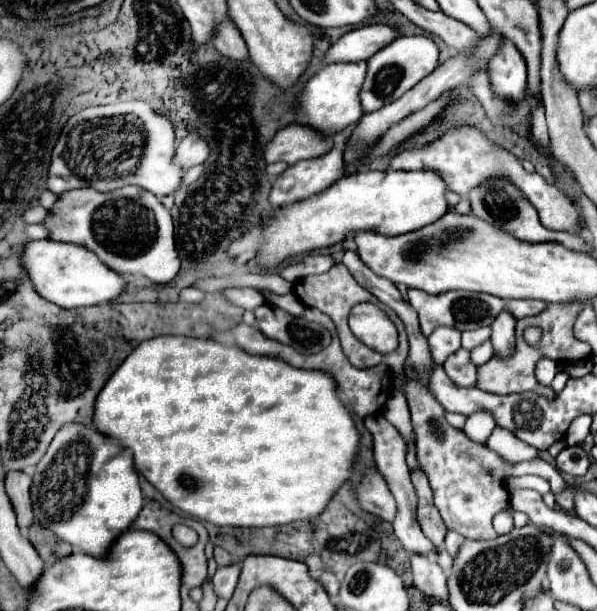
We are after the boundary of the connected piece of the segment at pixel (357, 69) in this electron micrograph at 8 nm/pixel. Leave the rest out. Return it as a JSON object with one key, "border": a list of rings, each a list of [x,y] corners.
{"border":[[[367,60],[335,62],[329,66],[323,66],[315,76],[309,78],[303,92],[297,98],[297,104],[299,104],[297,122],[309,124],[327,136],[343,130],[349,124],[355,124],[363,116],[359,92],[365,82],[365,74],[367,74]]]}

